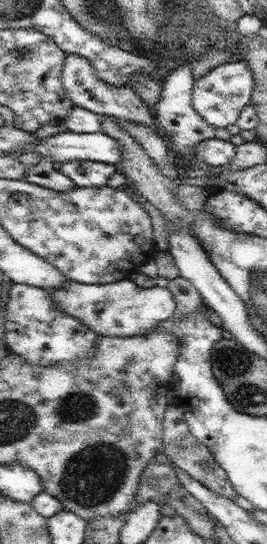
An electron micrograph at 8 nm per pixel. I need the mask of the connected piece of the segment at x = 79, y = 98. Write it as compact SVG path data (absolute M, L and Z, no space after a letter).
M65 55L61 80L74 106L82 107L83 109L88 109L90 112L102 115L110 115L116 118L126 118L134 122L142 122L148 124L148 126L152 126L152 128L158 132L161 131L146 102L130 87L122 85L122 87L118 88L102 80L98 77L98 73L86 57L82 55Z

